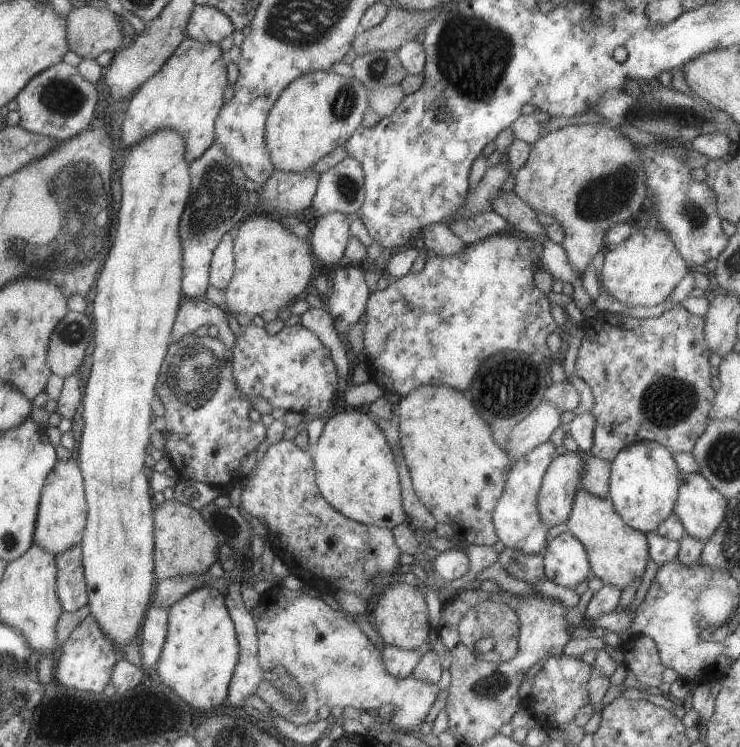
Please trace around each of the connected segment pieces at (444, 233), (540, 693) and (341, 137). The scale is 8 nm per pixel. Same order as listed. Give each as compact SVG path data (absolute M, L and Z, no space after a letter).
M429 224L423 228L421 233L425 248L428 248L430 251L433 250L434 254L438 256L445 257L453 255L467 245L450 230L448 224Z
M566 654L548 657L542 669L533 678L532 691L523 700L523 706L546 731L557 724L572 722L580 708L590 703L588 680L591 679L591 674L592 667L581 658Z
M310 71L306 74L300 75L295 78L290 84L286 85L286 88L280 93L278 100L274 103L274 106L270 109L266 119L266 146L269 148L271 161L275 166L275 170L283 170L284 172L300 172L306 169L313 168L313 164L320 160L320 157L326 156L332 149L338 148L342 144L346 144L346 141L356 132L356 129L361 125L364 112L369 108L369 90L365 87L364 83L361 83L356 77L343 77L338 75L334 71Z

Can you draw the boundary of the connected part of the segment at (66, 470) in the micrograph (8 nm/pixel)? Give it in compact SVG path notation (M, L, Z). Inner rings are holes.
M58 459L44 481L35 526L35 541L48 552L57 555L74 545L80 545L87 525L87 496L79 460Z

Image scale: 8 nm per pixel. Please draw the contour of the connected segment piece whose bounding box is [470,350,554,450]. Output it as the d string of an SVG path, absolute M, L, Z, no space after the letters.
M504 350L492 354L486 360L486 368L478 368L470 394L478 414L490 425L494 440L501 449L507 447L510 431L543 401L545 390L553 383L550 362L536 360L536 356L528 356L528 353Z

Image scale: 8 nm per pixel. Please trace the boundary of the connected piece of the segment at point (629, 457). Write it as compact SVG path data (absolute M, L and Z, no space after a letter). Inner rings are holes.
M654 441L634 443L624 447L611 462L609 478L609 499L614 503L615 511L624 519L624 522L644 534L657 530L657 526L666 520L674 510L680 488L680 473L672 453L661 444Z

